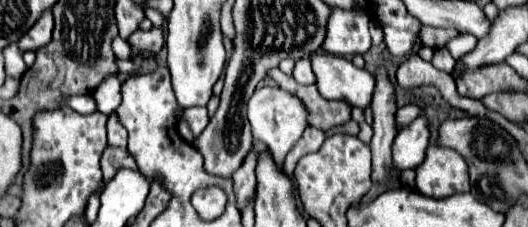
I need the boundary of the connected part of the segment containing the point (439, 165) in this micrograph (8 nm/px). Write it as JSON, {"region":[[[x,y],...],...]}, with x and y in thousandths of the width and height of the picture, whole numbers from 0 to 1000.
{"region":[[[814,643],[803,722],[788,749],[788,828],[818,872],[890,846],[883,705],[852,652]]]}

